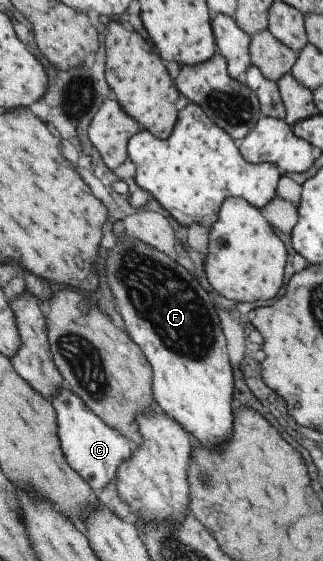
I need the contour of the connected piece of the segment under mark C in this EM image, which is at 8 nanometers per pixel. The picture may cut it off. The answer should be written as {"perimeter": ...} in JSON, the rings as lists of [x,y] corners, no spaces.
{"perimeter":[[[67,387],[61,388],[51,400],[56,412],[56,421],[58,424],[58,437],[60,445],[69,466],[91,486],[91,488],[100,493],[103,488],[116,480],[116,474],[121,463],[132,457],[133,445],[119,431],[110,427],[101,417],[98,417],[73,391]]]}

